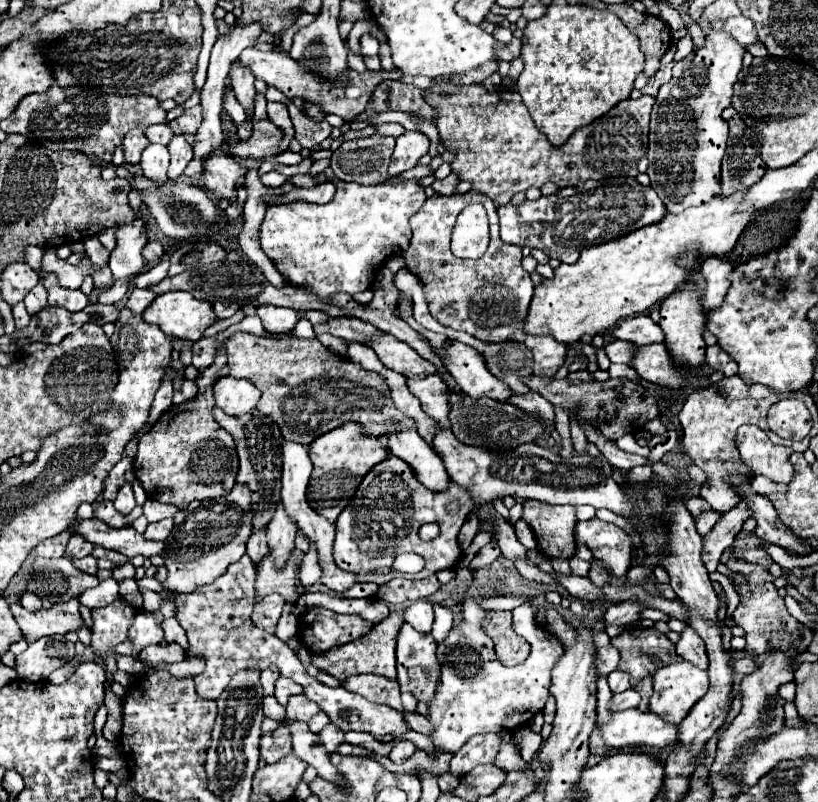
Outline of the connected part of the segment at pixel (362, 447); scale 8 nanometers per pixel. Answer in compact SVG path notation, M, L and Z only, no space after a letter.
M344 423L320 435L318 439L312 441L308 451L310 451L312 465L314 465L312 479L308 485L308 501L314 511L324 515L332 523L340 515L342 507L348 505L348 501L356 493L362 481L362 475L368 473L376 463L380 463L380 459L388 457L386 445L374 435L364 435L360 423Z

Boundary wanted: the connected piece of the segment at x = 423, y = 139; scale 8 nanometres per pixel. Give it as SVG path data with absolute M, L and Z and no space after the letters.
M406 131L396 137L396 147L392 153L392 161L388 167L390 175L398 175L402 171L412 169L422 155L428 153L430 139L420 131Z

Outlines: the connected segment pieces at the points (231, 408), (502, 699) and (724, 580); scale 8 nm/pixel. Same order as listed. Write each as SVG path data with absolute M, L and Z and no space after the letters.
M226 375L214 383L214 399L224 413L238 417L256 407L260 391L248 379L236 379Z
M484 589L466 597L456 627L442 643L438 643L436 659L440 663L440 679L434 697L428 701L426 715L432 723L432 733L428 733L428 737L436 751L458 751L476 733L498 733L504 729L514 733L524 725L528 727L542 711L550 695L550 673L564 655L562 643L542 625L536 625L532 605L524 603L512 609L512 615L516 621L516 633L532 645L532 655L520 667L504 667L496 659L494 643L482 627L482 621L488 615L488 609L484 609L482 603L488 597L490 595L484 593Z
M715 571L713 573L709 573L709 577L711 581L717 581L721 584L727 598L728 598L728 607L727 607L727 613L729 615L732 615L733 611L735 611L736 607L740 603L740 597L736 590L734 589L734 586L732 585L729 578L718 571Z

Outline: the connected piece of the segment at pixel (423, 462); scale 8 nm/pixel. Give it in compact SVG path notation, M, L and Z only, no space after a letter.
M416 429L392 431L388 437L388 449L392 455L398 455L416 471L418 479L432 491L448 487L448 473L440 463L440 457L432 447L418 435Z

